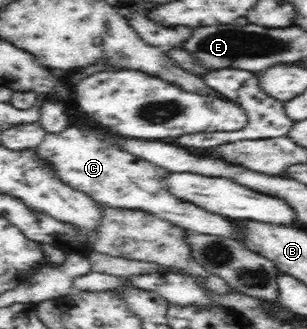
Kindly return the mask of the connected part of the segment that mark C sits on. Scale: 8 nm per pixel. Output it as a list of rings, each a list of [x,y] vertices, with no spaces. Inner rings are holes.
[[[71,123],[61,133],[46,133],[41,144],[36,147],[36,154],[44,163],[50,165],[52,172],[73,189],[82,191],[100,205],[121,209],[135,209],[147,211],[164,219],[173,225],[189,229],[205,235],[225,235],[231,239],[242,241],[242,237],[235,237],[235,223],[221,215],[213,215],[193,203],[185,203],[175,199],[167,193],[165,183],[161,177],[167,175],[165,169],[153,167],[145,163],[145,159],[137,159],[129,153],[119,151],[113,147],[101,131],[81,131]]]

